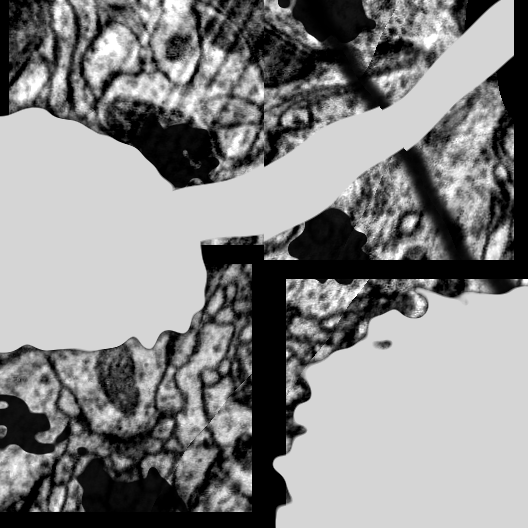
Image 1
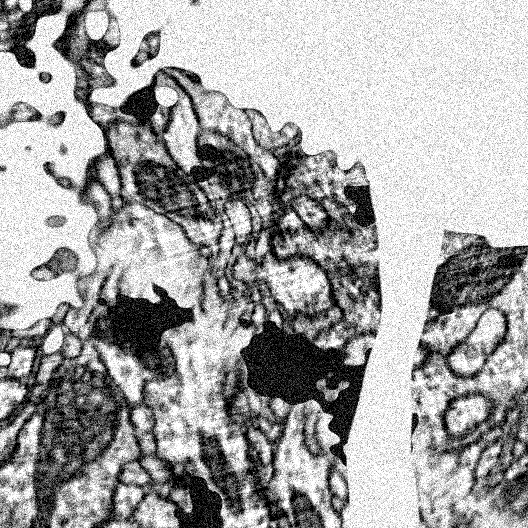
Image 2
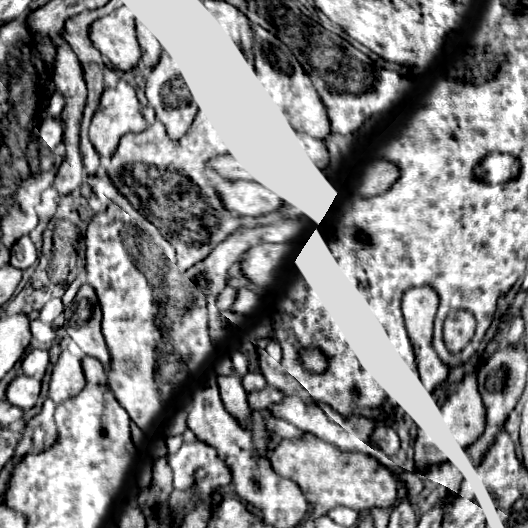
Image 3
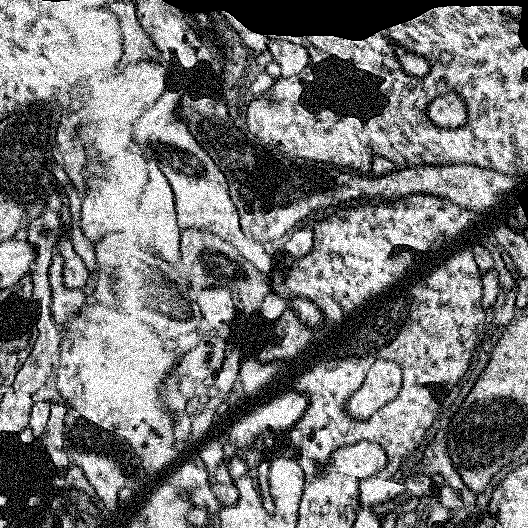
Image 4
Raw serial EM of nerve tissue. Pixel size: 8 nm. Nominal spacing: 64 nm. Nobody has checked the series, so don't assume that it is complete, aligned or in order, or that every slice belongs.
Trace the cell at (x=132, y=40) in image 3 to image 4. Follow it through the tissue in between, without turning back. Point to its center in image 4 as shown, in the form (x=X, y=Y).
(x=122, y=99)

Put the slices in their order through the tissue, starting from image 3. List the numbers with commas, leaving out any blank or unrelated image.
3, 1, 4, 2

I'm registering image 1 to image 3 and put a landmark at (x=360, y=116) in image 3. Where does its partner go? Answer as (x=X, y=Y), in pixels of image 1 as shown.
(x=280, y=98)

